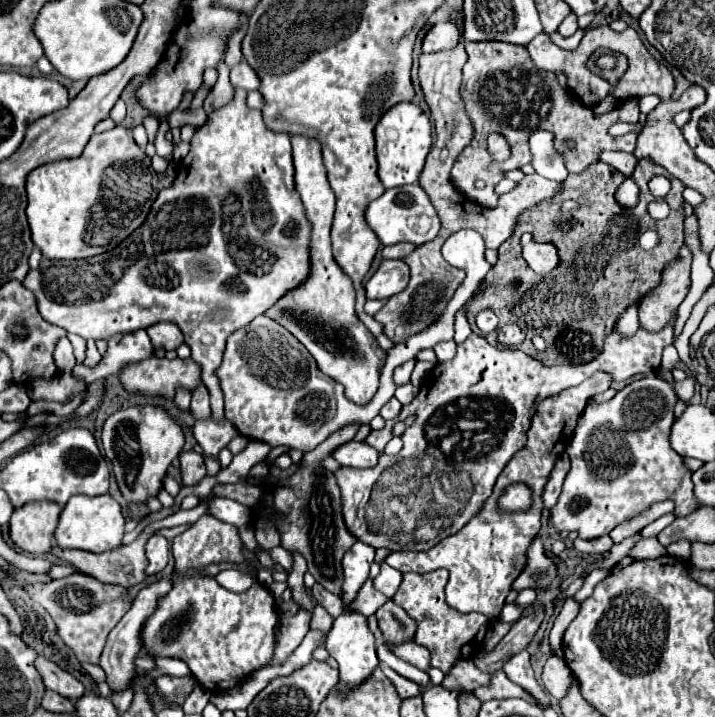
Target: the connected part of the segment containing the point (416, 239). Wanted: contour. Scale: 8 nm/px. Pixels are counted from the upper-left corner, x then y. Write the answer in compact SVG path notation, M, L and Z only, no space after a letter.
M413 183L413 185L403 185L395 189L387 189L379 199L371 201L367 211L365 211L365 221L367 225L375 231L379 241L383 245L395 245L399 241L409 241L413 245L423 245L427 241L433 241L441 223L439 217L425 195L425 191Z

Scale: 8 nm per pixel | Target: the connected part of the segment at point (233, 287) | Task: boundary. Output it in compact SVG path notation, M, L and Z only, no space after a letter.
M235 89L233 101L227 103L223 109L209 115L207 123L193 135L191 151L179 163L177 177L175 177L173 185L159 191L159 197L155 199L155 205L151 205L151 213L147 215L147 221L143 221L143 225L139 229L135 229L135 233L131 233L131 237L121 241L113 251L103 253L103 255L95 255L95 257L89 257L89 259L77 259L77 261L43 259L41 265L37 269L29 269L27 277L23 279L23 285L27 285L27 289L31 289L35 293L41 317L45 321L49 321L51 325L57 325L57 327L61 327L69 333L75 333L83 339L109 339L115 333L131 333L131 331L137 331L137 329L147 329L147 327L161 323L161 321L177 323L183 337L185 337L185 343L191 349L191 357L203 367L203 373L209 375L209 383L205 387L211 393L212 416L218 421L224 419L224 401L221 389L219 389L219 381L215 377L215 369L221 365L221 357L223 357L227 337L233 331L241 329L243 325L251 323L265 309L275 305L275 301L279 297L283 297L289 289L295 289L299 283L303 283L303 279L309 273L309 233L311 233L311 225L305 219L305 211L303 211L299 193L295 191L295 183L293 183L293 161L291 161L289 135L269 131L265 127L263 119L261 119L261 111L249 109L245 105L245 95L247 95L247 91Z

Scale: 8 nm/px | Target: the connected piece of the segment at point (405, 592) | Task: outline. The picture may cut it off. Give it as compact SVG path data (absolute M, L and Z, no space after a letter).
M438 569L427 575L407 573L407 575L403 575L403 581L401 581L393 601L399 607L403 607L415 621L419 621L415 643L419 643L431 651L431 667L437 667L443 673L449 673L455 663L459 663L461 659L473 657L473 653L483 647L485 633L489 629L489 619L479 613L465 615L465 613L459 613L457 609L451 609L445 601L445 593L443 593L445 583L447 583L446 569Z

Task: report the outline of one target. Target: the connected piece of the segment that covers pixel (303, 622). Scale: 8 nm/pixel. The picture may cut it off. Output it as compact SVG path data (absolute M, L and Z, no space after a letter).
M299 607L299 611L293 617L287 617L287 615L281 617L281 627L277 633L279 649L277 649L277 653L275 653L277 657L271 661L271 665L283 663L289 657L289 653L293 653L301 645L303 637L309 631L309 621L311 621L311 613L303 607Z

